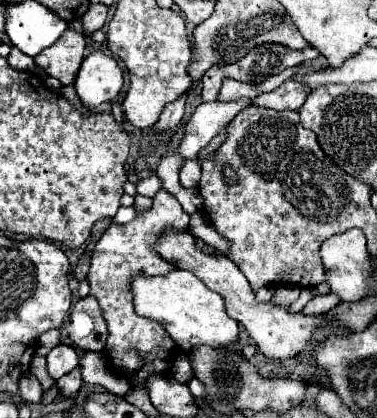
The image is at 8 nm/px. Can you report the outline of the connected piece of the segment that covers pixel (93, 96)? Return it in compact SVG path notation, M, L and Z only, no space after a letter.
M92 52L84 58L74 88L84 104L100 106L112 102L122 90L124 76L118 62L104 52Z

